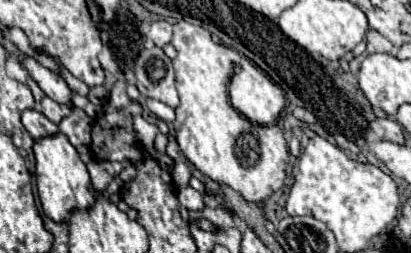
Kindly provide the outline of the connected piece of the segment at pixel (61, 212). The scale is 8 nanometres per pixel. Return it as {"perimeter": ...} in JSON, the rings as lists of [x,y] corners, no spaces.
{"perimeter":[[[64,134],[48,136],[42,140],[36,140],[34,144],[36,154],[36,186],[42,210],[48,218],[54,222],[66,222],[72,214],[72,210],[88,210],[96,202],[96,190],[92,188],[88,170],[84,162],[80,160],[76,148],[66,140]]]}

